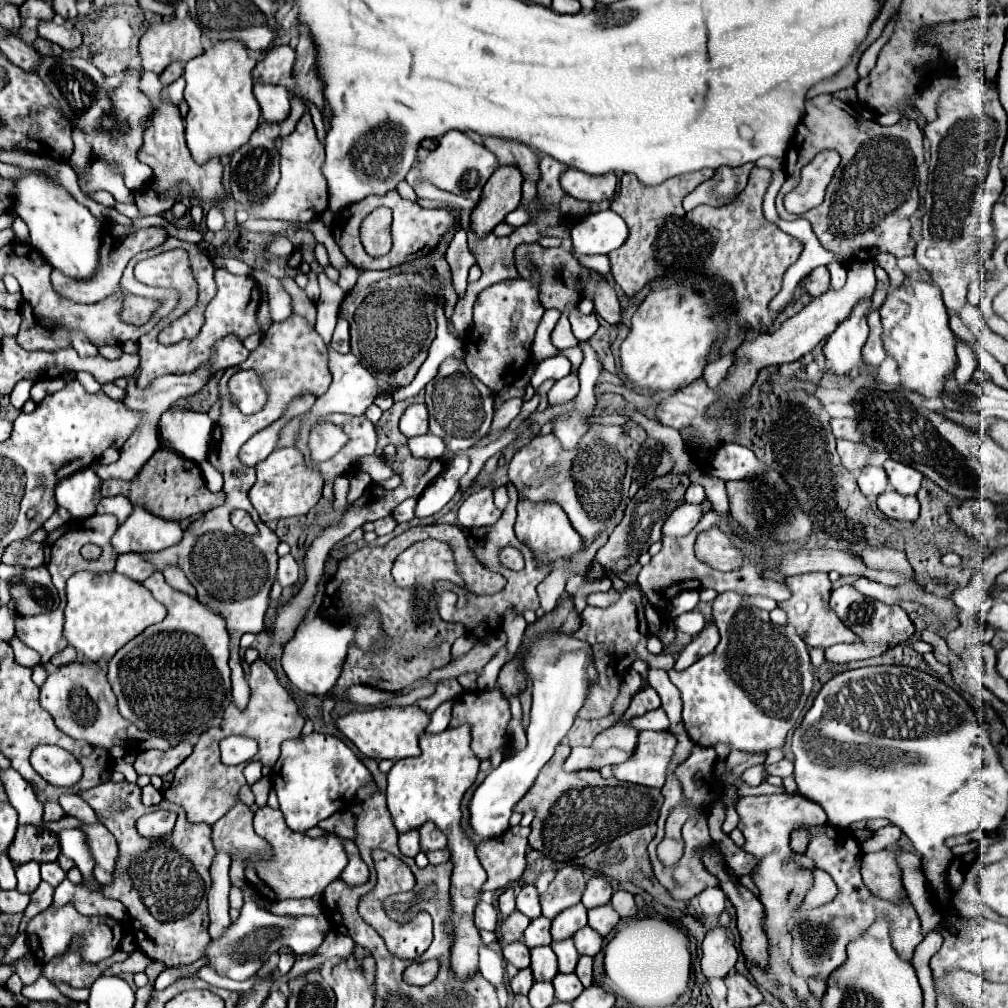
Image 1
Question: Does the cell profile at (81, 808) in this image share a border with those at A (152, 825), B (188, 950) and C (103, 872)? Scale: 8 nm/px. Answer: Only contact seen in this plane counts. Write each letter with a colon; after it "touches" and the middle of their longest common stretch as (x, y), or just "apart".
A: apart
B: touches (89, 806)
C: touches (91, 823)

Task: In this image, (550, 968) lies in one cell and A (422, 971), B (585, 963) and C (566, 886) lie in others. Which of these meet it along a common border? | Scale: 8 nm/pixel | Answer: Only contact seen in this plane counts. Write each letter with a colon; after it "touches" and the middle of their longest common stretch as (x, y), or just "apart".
A: apart
B: apart
C: apart

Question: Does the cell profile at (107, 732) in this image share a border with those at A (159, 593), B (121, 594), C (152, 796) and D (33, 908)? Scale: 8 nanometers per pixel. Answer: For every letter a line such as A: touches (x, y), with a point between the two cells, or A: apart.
A: touches (128, 719)
B: touches (90, 662)
C: apart
D: apart

